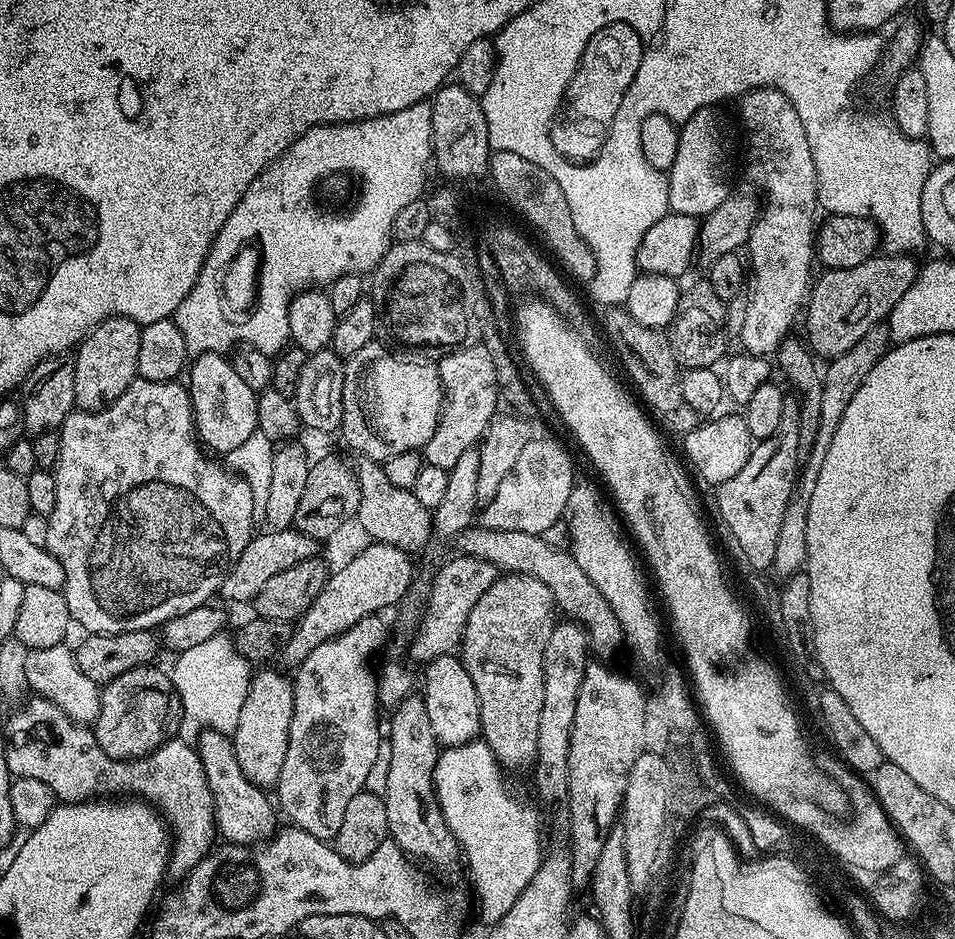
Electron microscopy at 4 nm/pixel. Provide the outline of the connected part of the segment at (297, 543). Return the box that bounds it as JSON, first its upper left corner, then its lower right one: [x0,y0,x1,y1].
[219,527,317,604]

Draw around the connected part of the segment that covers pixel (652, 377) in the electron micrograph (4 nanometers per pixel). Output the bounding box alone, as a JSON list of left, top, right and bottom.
[604,310,702,434]

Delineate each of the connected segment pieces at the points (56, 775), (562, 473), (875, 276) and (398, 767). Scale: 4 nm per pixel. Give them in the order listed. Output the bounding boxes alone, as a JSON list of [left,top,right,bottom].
[[4,695,218,878],[479,438,573,534],[802,254,918,361],[386,694,458,872]]

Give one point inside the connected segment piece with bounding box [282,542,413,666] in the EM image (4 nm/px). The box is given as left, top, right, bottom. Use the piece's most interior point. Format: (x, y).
(379, 575)

